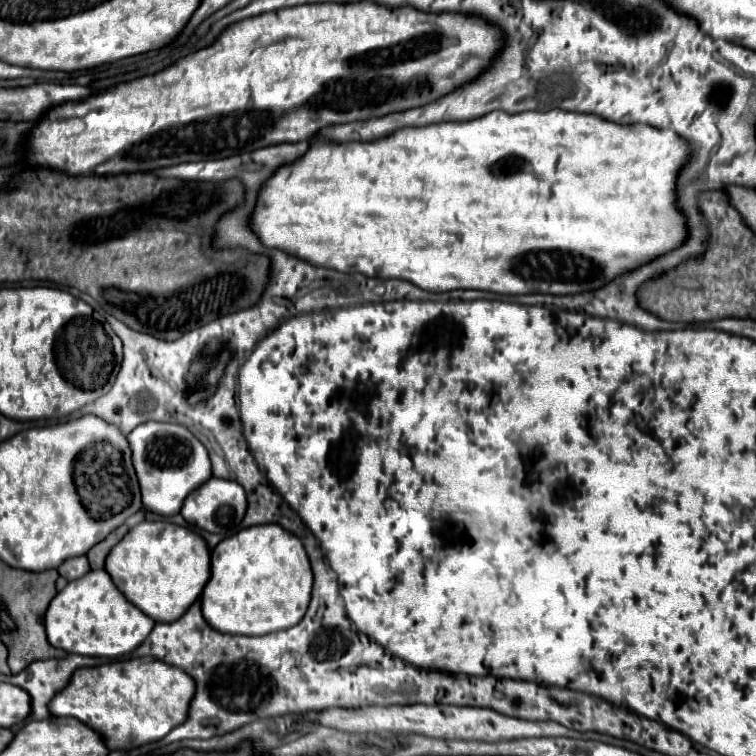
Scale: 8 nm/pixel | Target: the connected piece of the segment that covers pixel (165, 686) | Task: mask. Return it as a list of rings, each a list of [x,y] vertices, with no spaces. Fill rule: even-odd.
[[[155,657],[113,661],[99,667],[77,669],[69,685],[53,697],[53,715],[71,715],[103,735],[107,747],[133,749],[163,739],[173,727],[187,719],[189,703],[195,695],[195,681],[179,667],[171,667]]]

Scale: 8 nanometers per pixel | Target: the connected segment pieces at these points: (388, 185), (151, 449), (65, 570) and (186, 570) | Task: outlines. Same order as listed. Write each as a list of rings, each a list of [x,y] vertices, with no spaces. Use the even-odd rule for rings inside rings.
[[[493,111],[473,121],[457,123],[435,123],[427,127],[407,127],[395,135],[383,137],[369,143],[335,145],[327,141],[311,143],[307,155],[289,163],[267,179],[263,185],[251,227],[261,237],[263,245],[287,249],[307,257],[313,265],[323,265],[343,273],[363,273],[367,277],[395,277],[411,281],[425,291],[453,291],[453,289],[481,289],[501,295],[527,295],[527,293],[549,293],[549,295],[575,295],[583,291],[597,291],[613,279],[647,265],[665,253],[681,247],[689,237],[687,217],[683,215],[677,201],[677,177],[691,159],[689,143],[667,129],[657,129],[645,123],[619,125],[599,115],[583,115],[573,111],[525,111],[509,115],[505,111]]]
[[[149,421],[133,429],[127,439],[131,441],[133,465],[139,477],[143,507],[159,515],[177,515],[185,497],[213,477],[211,461],[205,445],[179,423]]]
[[[81,555],[81,557],[71,557],[71,559],[67,559],[63,565],[59,565],[57,571],[59,571],[59,575],[65,577],[67,581],[73,581],[73,579],[83,577],[89,569],[91,569],[91,567],[89,567],[87,557]]]
[[[143,521],[107,555],[105,569],[117,589],[153,621],[177,621],[201,595],[211,577],[209,545],[189,527],[167,521]]]

